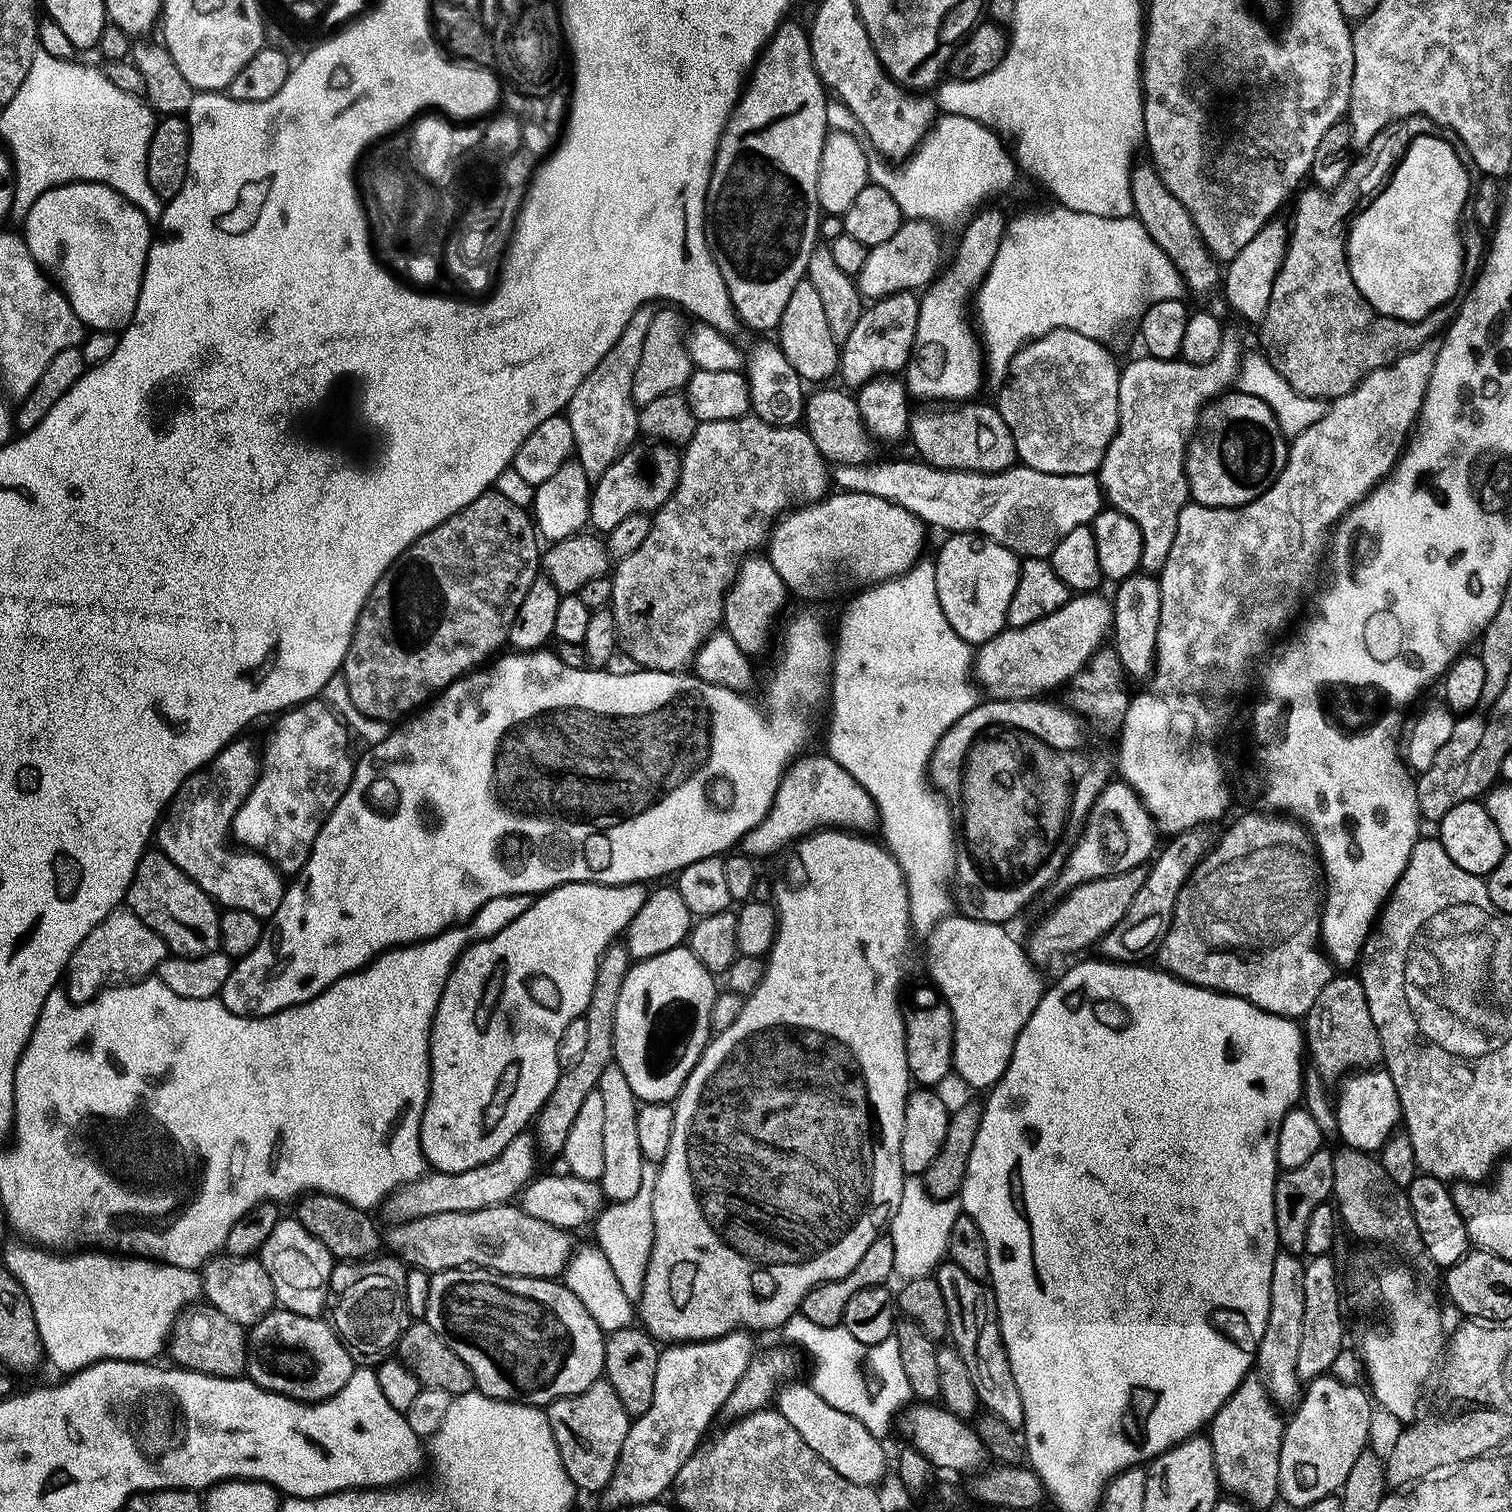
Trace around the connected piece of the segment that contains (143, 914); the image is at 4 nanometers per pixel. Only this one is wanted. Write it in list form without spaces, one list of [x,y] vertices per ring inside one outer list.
[[[145,851],[128,887],[127,907],[163,938],[174,956],[205,956],[220,947],[220,912],[216,901],[198,887],[166,854]]]

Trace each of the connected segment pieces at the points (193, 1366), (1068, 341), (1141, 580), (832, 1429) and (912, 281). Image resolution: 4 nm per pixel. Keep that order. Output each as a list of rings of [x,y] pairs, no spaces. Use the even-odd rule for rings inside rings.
[[[197,1302],[184,1309],[180,1317],[174,1322],[172,1333],[168,1336],[166,1345],[167,1355],[172,1355],[171,1363],[181,1369],[190,1372],[201,1372],[211,1376],[235,1376],[245,1375],[248,1366],[248,1337],[246,1328],[231,1321],[221,1310],[212,1307],[207,1302]]]
[[[1055,328],[1048,331],[1046,335],[1038,339],[1025,341],[1023,347],[1016,352],[1008,367],[1008,377],[999,387],[996,405],[999,413],[1002,414],[1006,426],[1010,427],[1011,436],[1014,438],[1016,454],[1019,461],[1028,467],[1032,467],[1044,473],[1058,475],[1080,475],[1093,474],[1099,471],[1102,458],[1105,457],[1106,446],[1112,441],[1114,434],[1117,432],[1118,424],[1118,382],[1120,381],[1120,366],[1116,364],[1113,356],[1108,352],[1105,343],[1099,340],[1086,337],[1084,334],[1066,330],[1065,328]]]
[[[1133,574],[1126,577],[1125,580],[1119,581],[1115,588],[1116,597],[1111,597],[1110,600],[1112,606],[1111,635],[1114,637],[1114,640],[1116,636],[1114,651],[1122,662],[1125,673],[1133,681],[1140,679],[1143,681],[1145,678],[1151,677],[1156,663],[1156,643],[1158,642],[1158,622],[1160,621],[1160,582],[1152,574]]]
[[[796,1383],[781,1387],[778,1392],[778,1411],[784,1415],[786,1422],[790,1422],[790,1426],[802,1434],[806,1446],[810,1446],[810,1450],[814,1450],[831,1468],[838,1470],[842,1478],[855,1484],[879,1485],[879,1480],[884,1476],[884,1467],[888,1464],[884,1448],[880,1445],[883,1443],[870,1434],[870,1430],[866,1430],[858,1418],[842,1414],[842,1410],[834,1410],[834,1406],[830,1406],[813,1390],[811,1383]]]
[[[905,219],[898,234],[891,236],[887,242],[878,242],[878,246],[869,248],[866,263],[854,278],[861,297],[865,301],[873,302],[881,300],[883,296],[920,290],[930,284],[942,268],[936,232],[937,225],[929,224],[926,220]]]

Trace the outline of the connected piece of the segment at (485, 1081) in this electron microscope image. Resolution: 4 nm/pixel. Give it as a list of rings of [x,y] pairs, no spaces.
[[[564,884],[560,888],[551,888],[549,892],[537,895],[532,901],[530,910],[526,910],[526,914],[518,914],[518,918],[514,918],[510,926],[498,930],[498,934],[490,938],[477,940],[457,958],[456,963],[452,965],[451,974],[448,975],[446,986],[442,990],[442,998],[436,1007],[428,1043],[430,1090],[422,1114],[420,1145],[429,1169],[462,1174],[462,1170],[474,1170],[474,1166],[489,1164],[498,1154],[502,1154],[502,1150],[506,1150],[506,1146],[518,1133],[525,1131],[533,1123],[536,1113],[540,1111],[546,1098],[550,1098],[550,1090],[554,1090],[562,1071],[559,1066],[558,1050],[564,1025],[571,1022],[573,1017],[579,1017],[582,1009],[588,1005],[588,993],[594,990],[594,974],[601,954],[619,937],[616,936],[619,932],[621,935],[625,931],[632,916],[638,914],[638,910],[642,910],[642,902],[646,902],[649,889],[644,886],[637,887],[634,900],[632,900],[631,892],[634,892],[634,888],[630,884]]]

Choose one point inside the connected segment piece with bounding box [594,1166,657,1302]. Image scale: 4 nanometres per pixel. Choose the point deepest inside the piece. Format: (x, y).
(624, 1231)

